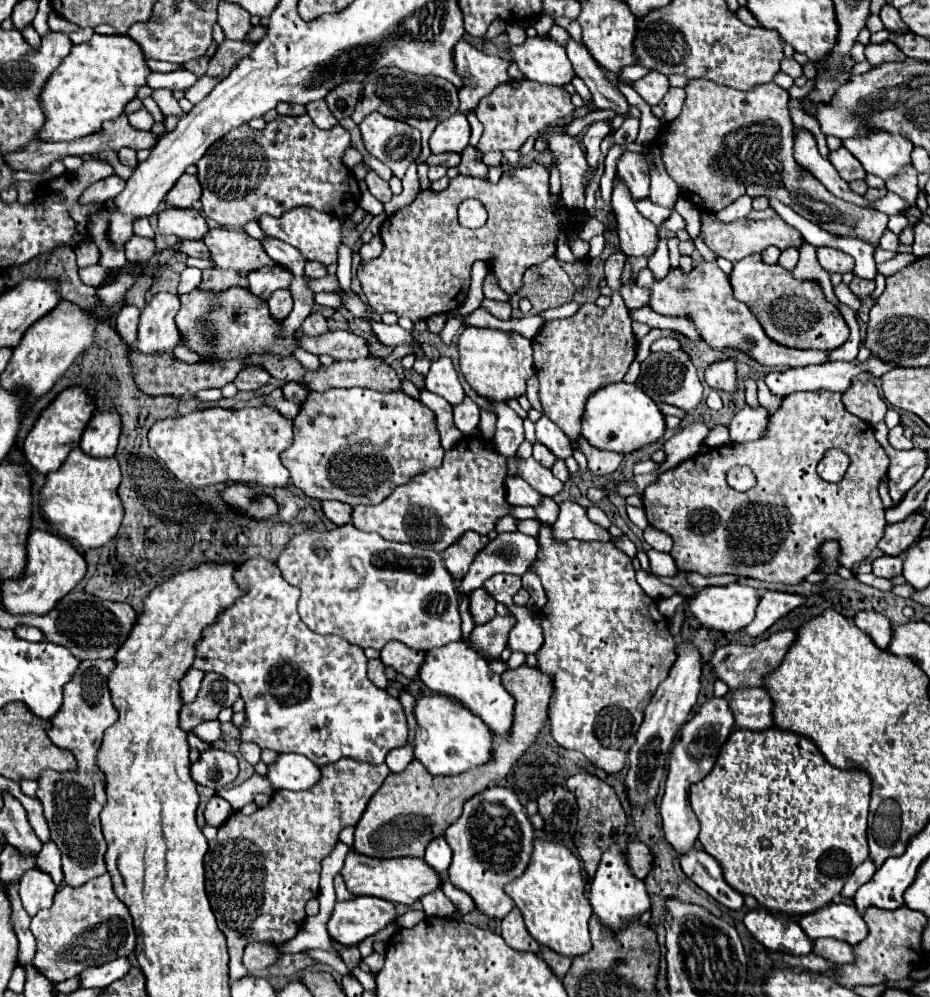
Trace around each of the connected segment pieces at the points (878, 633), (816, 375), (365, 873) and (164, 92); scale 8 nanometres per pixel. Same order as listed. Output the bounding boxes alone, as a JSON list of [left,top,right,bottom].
[[854,611,892,649],[764,357,894,395],[340,849,440,905],[152,89,186,119]]

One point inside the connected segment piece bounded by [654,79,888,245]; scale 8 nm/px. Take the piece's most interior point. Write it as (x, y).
(726, 143)

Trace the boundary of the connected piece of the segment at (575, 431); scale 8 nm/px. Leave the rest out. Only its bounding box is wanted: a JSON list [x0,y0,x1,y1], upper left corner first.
[532,251,636,443]

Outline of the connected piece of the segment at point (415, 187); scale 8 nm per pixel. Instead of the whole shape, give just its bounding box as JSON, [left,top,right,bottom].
[384,163,420,215]

